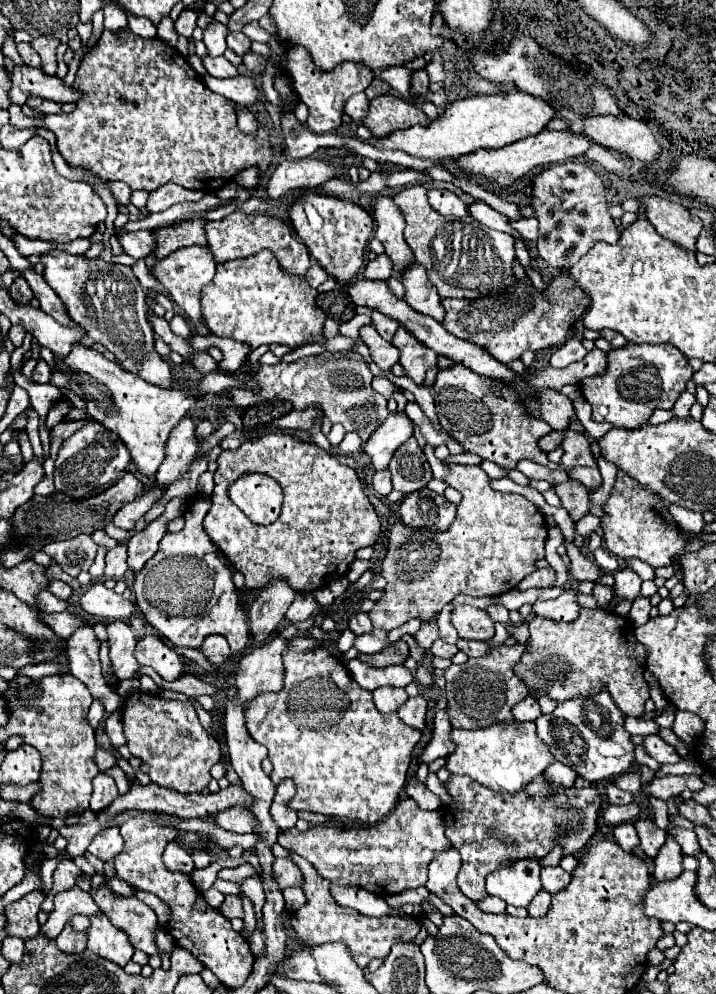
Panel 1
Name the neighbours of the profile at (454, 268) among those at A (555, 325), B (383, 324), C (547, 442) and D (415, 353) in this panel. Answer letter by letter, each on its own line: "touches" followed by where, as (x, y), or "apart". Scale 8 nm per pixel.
A: touches (479, 297)
B: apart
C: apart
D: apart

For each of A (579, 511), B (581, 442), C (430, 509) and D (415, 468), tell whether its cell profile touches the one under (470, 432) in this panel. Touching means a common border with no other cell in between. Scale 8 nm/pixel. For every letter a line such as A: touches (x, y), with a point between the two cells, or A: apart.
A: touches (581, 482)
B: touches (577, 466)
C: apart
D: apart

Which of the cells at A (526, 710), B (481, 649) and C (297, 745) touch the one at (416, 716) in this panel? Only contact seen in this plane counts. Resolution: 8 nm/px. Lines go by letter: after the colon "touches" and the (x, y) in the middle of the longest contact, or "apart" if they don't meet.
A: apart
B: apart
C: touches (408, 724)

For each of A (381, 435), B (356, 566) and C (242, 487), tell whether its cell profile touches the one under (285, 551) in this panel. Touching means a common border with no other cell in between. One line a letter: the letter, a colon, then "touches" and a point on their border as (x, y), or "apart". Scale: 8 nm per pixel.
A: apart
B: touches (349, 567)
C: touches (244, 511)

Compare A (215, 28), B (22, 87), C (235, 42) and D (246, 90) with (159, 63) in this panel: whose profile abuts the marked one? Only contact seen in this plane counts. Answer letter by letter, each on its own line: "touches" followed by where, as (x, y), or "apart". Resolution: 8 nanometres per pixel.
A: apart
B: touches (78, 91)
C: apart
D: touches (218, 94)

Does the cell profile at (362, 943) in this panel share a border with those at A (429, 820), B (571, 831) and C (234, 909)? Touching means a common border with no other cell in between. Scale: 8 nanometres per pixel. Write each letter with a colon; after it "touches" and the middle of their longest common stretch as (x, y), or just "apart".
A: touches (312, 865)
B: apart
C: apart

